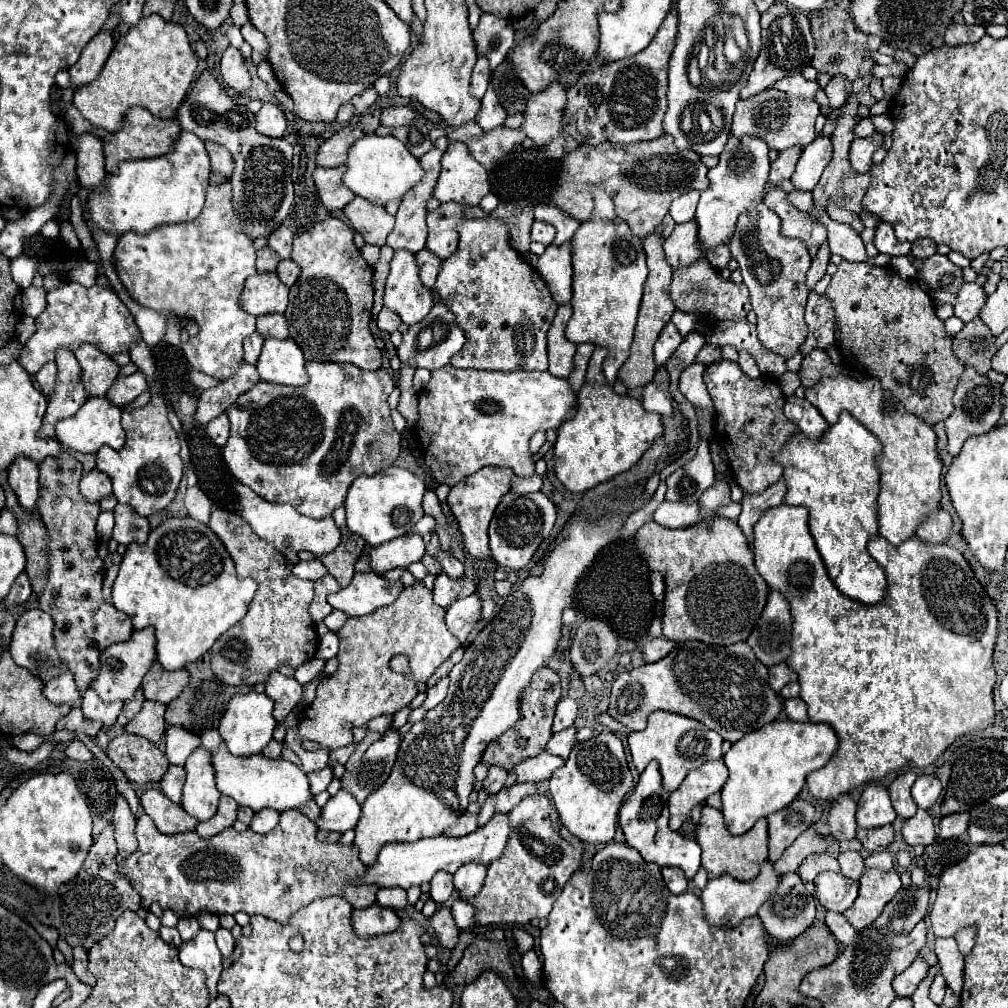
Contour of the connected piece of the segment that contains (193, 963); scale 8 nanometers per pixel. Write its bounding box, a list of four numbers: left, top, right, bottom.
[180,929,222,999]

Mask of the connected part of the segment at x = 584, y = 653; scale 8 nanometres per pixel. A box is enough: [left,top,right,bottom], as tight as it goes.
[570,619,618,675]

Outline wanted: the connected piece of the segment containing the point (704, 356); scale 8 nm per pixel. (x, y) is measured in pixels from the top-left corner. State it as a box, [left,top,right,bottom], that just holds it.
[695,343,722,366]

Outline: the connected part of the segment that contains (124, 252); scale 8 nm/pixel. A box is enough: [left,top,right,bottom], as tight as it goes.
[114,185,256,379]

